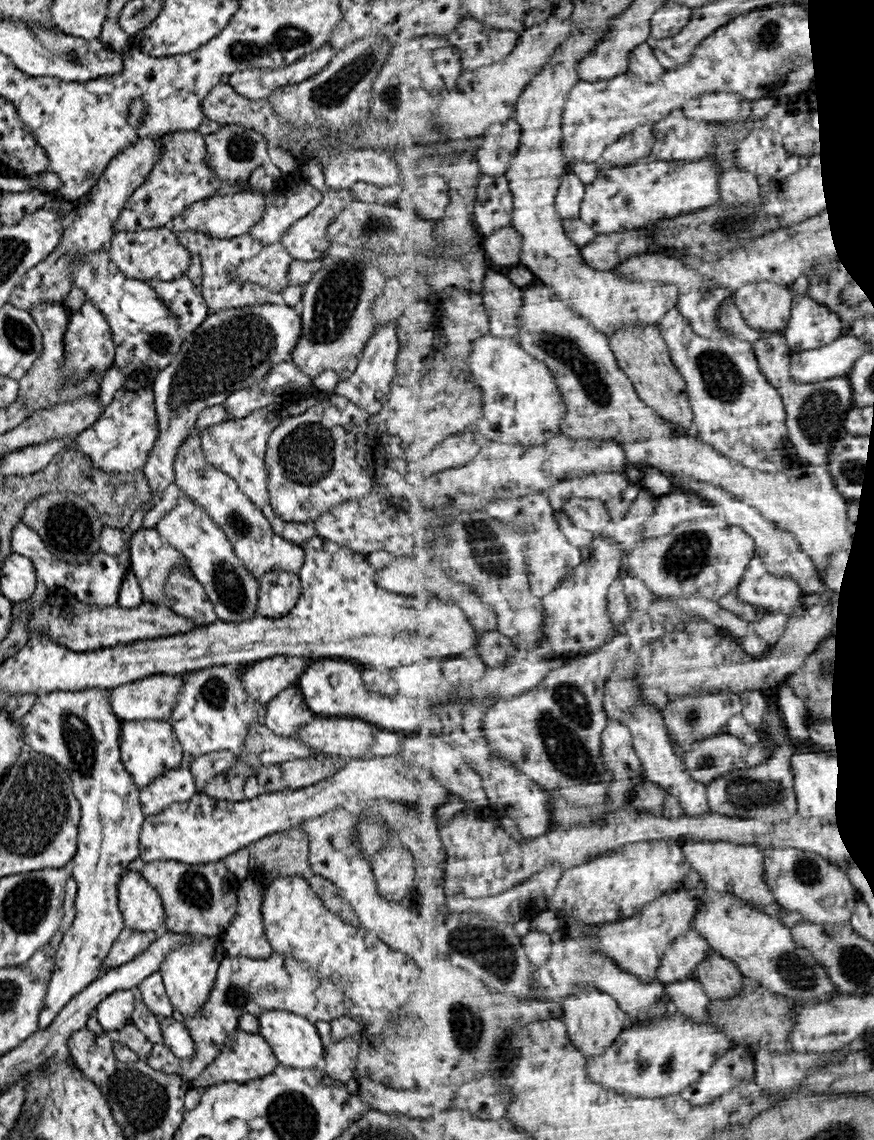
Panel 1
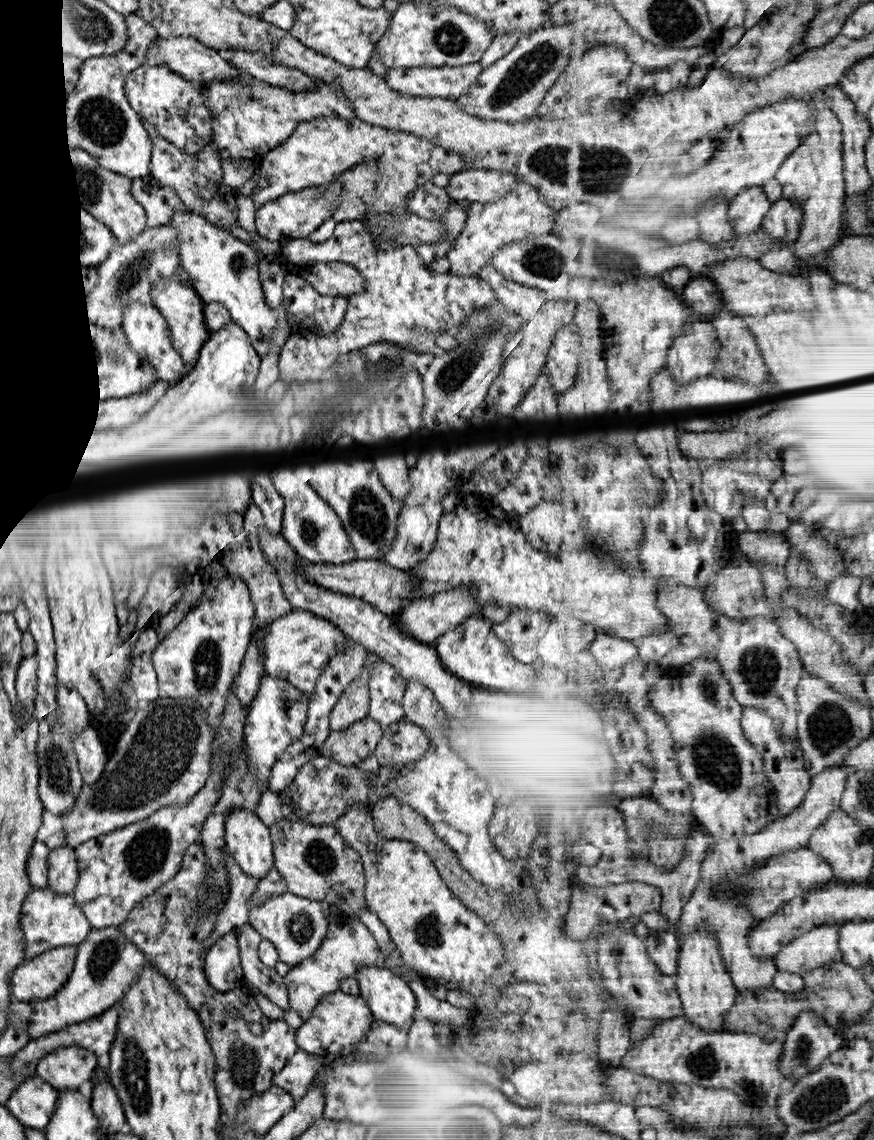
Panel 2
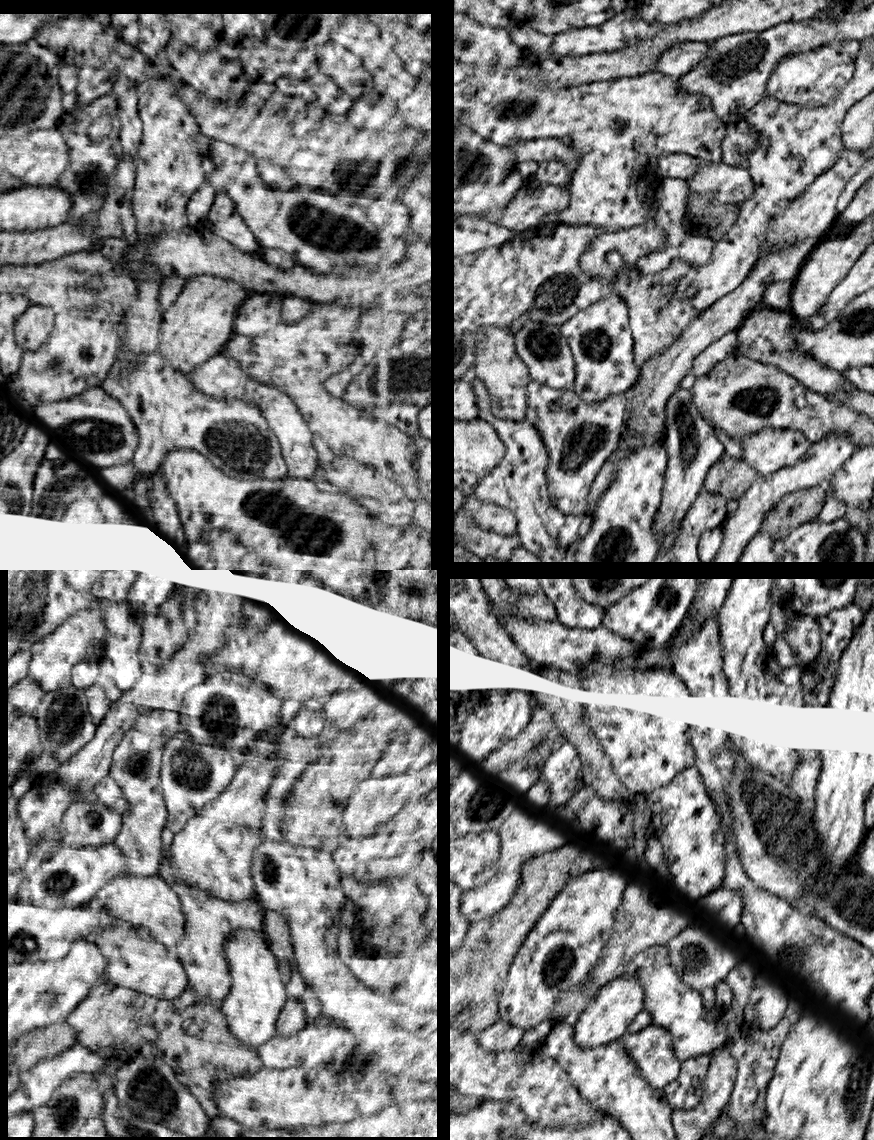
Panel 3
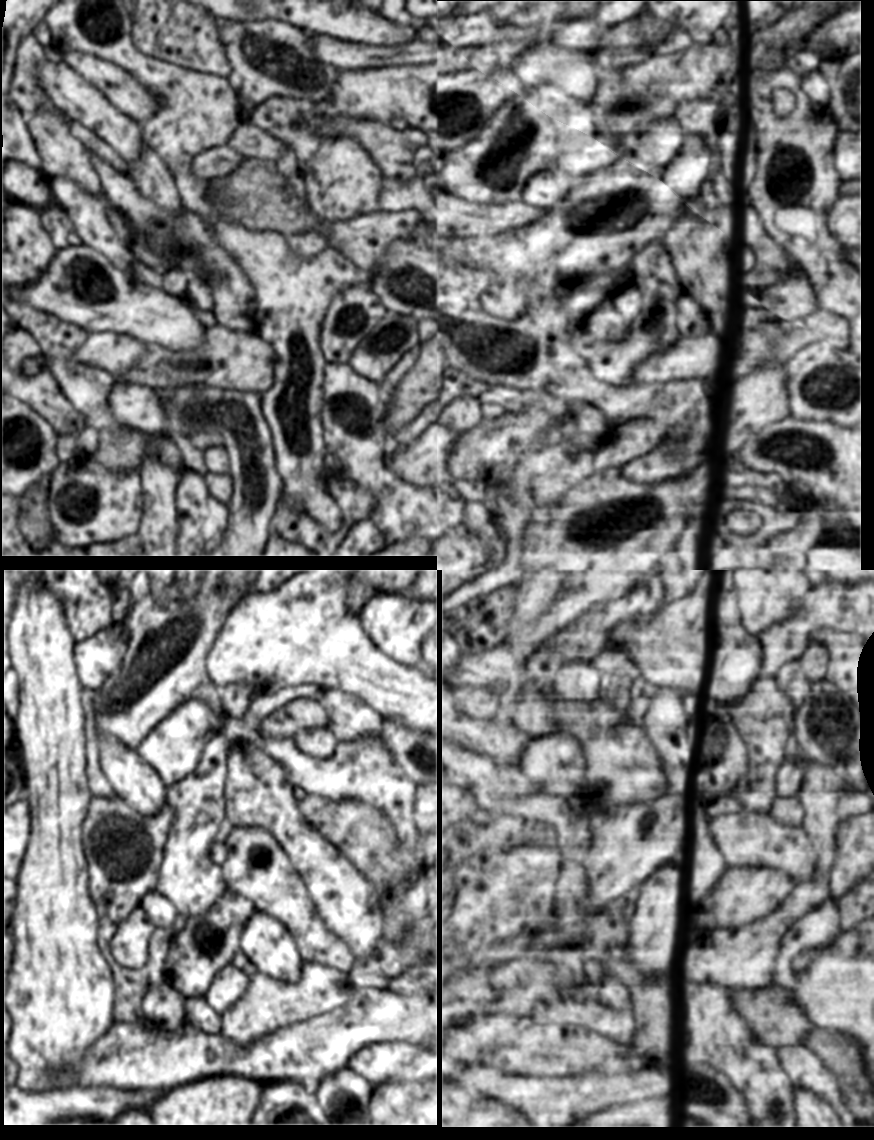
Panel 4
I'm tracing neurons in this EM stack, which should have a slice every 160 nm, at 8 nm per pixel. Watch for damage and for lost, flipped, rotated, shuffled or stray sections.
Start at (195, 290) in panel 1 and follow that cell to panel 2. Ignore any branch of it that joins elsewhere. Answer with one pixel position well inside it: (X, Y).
(310, 313)

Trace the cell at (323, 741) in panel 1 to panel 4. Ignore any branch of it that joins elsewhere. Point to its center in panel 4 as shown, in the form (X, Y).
(475, 703)

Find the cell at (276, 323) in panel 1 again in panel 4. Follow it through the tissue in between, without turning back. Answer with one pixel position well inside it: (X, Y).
(164, 665)

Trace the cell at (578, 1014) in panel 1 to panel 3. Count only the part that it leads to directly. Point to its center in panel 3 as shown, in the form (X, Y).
(255, 995)

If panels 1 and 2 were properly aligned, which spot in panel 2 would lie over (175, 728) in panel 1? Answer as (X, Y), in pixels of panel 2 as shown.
(313, 685)

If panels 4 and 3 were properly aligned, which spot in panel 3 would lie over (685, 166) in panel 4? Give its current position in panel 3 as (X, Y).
(234, 195)

